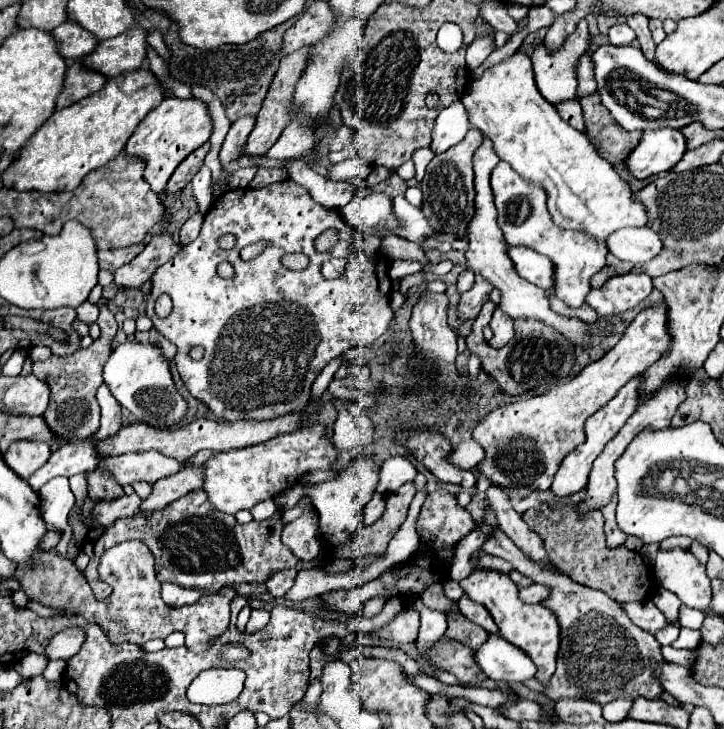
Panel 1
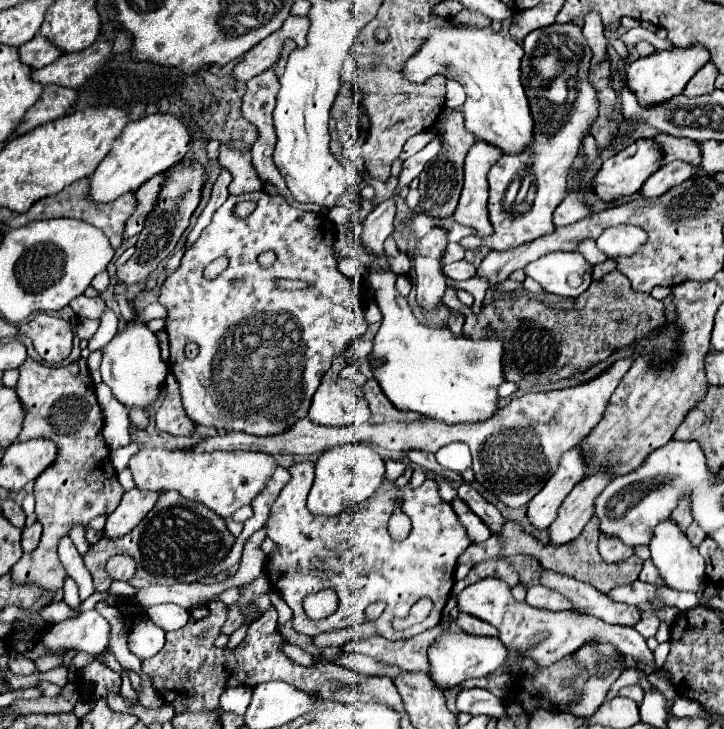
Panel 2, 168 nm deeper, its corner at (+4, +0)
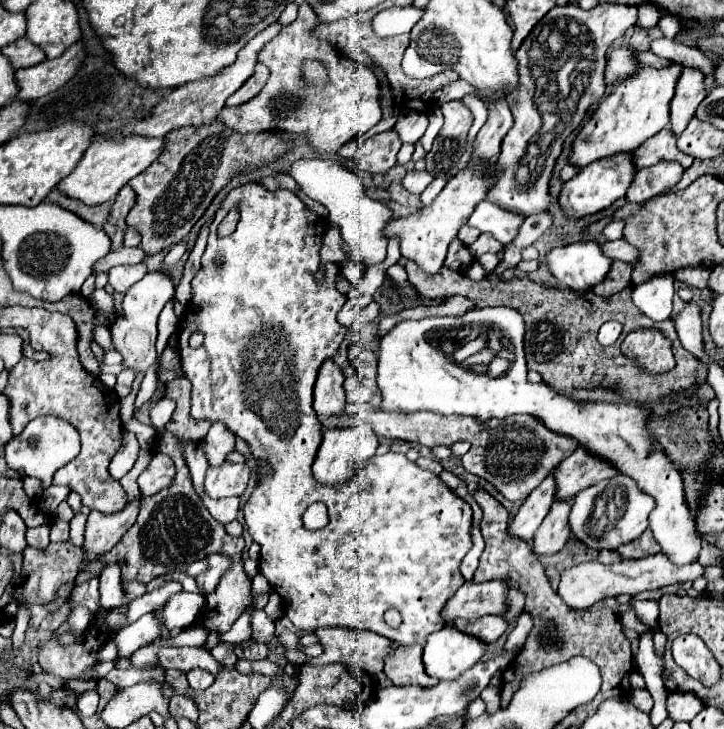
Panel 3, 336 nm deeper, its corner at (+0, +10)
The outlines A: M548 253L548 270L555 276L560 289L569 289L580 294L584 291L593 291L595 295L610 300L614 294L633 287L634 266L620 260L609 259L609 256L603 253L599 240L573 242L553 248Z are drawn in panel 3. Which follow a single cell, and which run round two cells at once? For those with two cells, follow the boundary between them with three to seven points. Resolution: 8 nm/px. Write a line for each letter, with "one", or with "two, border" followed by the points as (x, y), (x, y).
A: two, border (613, 260), (605, 278), (598, 282), (592, 290)

